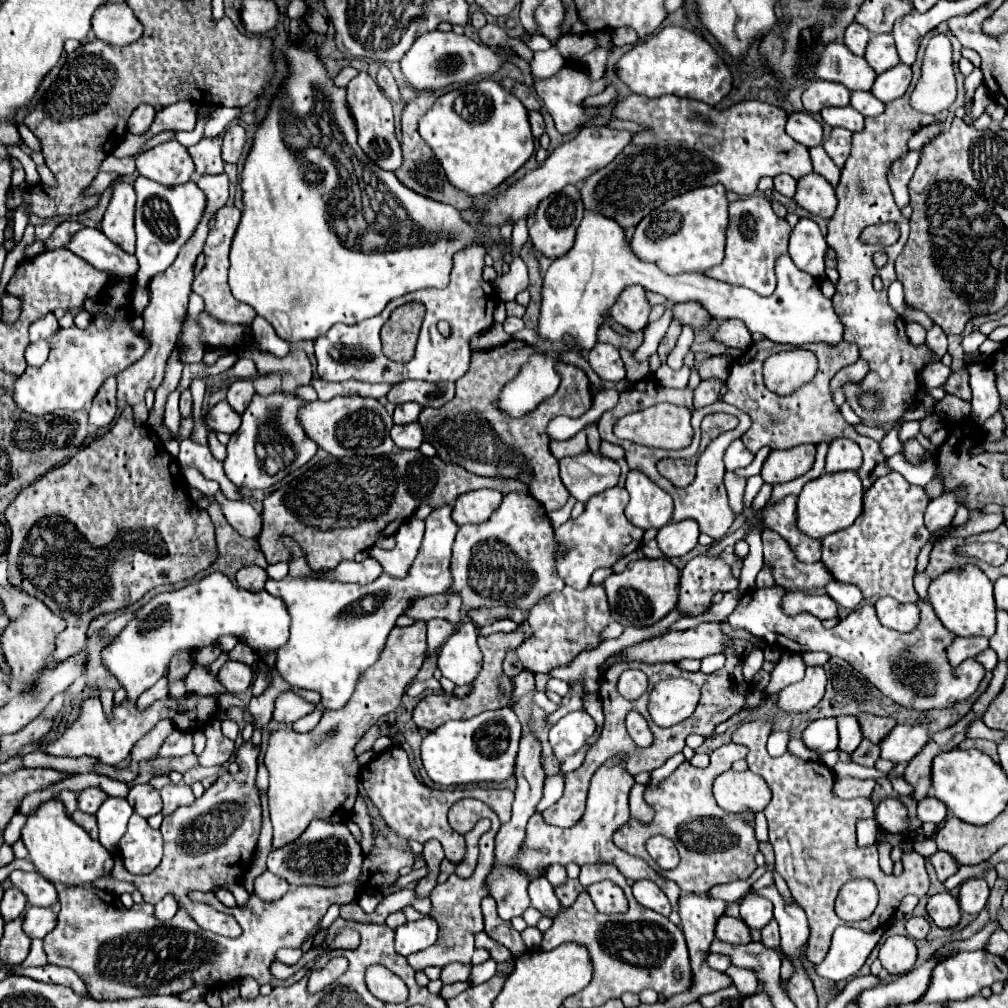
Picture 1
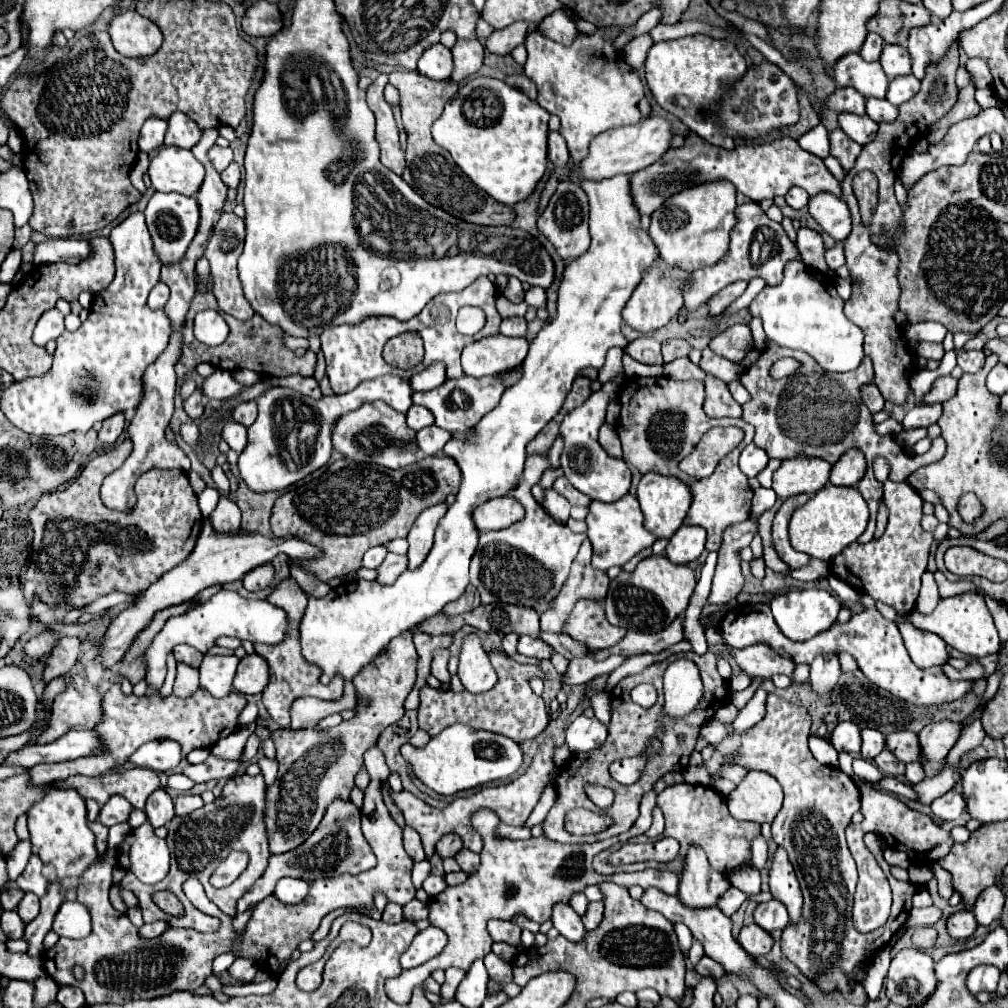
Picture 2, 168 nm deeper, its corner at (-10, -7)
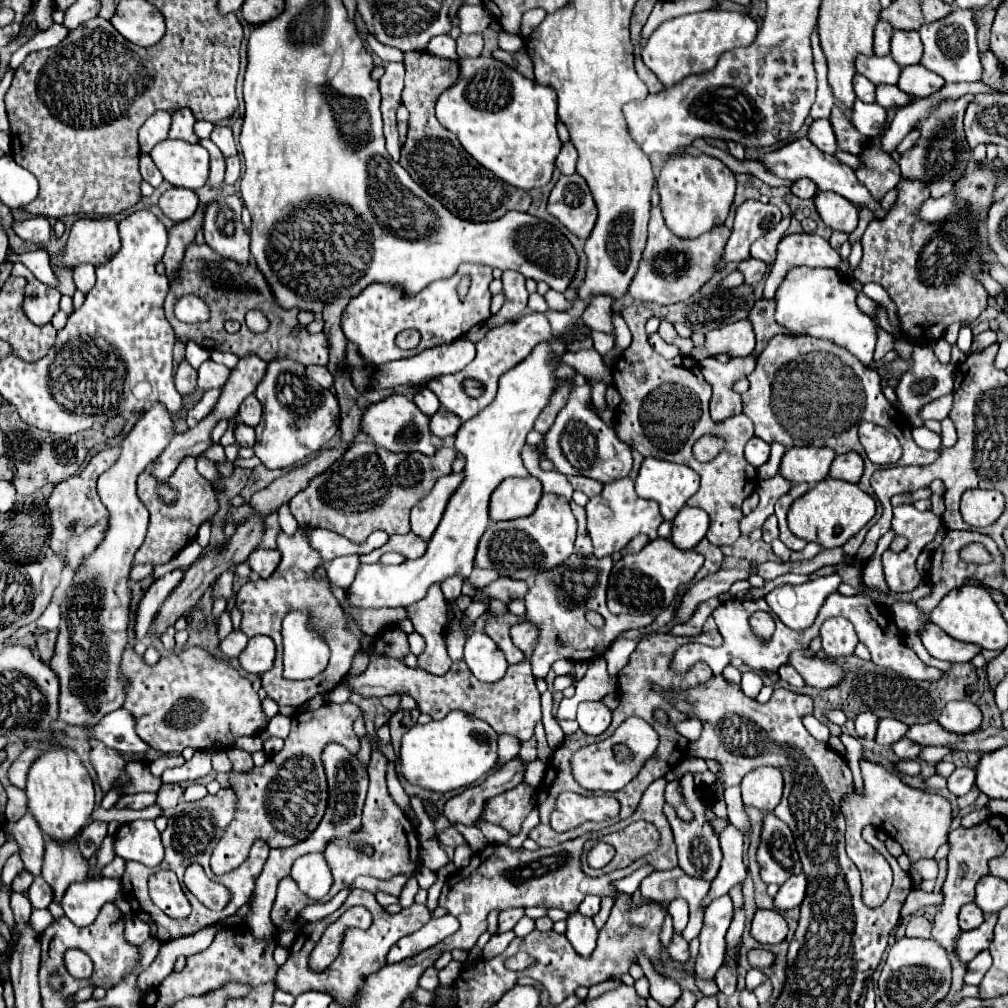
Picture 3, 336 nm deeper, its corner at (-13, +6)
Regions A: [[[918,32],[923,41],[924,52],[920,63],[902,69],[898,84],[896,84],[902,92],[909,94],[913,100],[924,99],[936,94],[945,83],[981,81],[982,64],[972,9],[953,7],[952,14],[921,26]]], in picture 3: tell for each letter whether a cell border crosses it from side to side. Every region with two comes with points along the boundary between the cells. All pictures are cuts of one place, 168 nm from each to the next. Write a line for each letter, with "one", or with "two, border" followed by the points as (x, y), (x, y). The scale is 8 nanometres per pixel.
A: two, border (920, 63), (940, 75), (946, 82)

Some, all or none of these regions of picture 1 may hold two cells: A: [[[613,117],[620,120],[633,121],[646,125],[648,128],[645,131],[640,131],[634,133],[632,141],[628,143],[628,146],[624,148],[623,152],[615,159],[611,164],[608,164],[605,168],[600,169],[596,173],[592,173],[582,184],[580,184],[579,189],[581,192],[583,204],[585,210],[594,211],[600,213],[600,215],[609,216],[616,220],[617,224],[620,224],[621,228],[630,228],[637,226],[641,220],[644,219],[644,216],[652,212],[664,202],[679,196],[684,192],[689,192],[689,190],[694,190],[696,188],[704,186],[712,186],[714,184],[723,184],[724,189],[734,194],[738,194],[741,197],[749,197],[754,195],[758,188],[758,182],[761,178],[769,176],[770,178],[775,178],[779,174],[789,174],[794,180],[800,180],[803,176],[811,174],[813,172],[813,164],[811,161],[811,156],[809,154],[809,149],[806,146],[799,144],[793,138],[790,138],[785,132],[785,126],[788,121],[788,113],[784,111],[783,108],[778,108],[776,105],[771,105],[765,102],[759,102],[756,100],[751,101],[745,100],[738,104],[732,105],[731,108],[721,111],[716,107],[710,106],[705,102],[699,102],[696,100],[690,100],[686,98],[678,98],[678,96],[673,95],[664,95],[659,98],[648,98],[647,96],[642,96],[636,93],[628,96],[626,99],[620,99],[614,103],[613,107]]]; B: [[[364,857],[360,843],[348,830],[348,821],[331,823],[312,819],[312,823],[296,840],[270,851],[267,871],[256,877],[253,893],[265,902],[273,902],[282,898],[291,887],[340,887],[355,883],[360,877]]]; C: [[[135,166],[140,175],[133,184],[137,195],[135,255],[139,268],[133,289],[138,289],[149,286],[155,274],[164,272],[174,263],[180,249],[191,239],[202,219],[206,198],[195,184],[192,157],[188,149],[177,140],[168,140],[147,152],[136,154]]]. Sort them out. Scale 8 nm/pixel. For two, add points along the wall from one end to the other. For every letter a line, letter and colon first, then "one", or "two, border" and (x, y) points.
A: one
B: two, border (267, 871), (269, 870), (281, 875), (291, 886)
C: two, border (140, 176), (143, 175), (166, 186), (193, 180)

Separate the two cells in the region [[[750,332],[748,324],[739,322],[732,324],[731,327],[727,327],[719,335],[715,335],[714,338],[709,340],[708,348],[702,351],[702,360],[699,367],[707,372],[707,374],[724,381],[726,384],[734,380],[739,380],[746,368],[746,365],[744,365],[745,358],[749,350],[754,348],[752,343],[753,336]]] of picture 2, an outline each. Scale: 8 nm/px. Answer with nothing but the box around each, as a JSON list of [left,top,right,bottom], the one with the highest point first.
[[708,322,753,363],[699,348,746,384]]

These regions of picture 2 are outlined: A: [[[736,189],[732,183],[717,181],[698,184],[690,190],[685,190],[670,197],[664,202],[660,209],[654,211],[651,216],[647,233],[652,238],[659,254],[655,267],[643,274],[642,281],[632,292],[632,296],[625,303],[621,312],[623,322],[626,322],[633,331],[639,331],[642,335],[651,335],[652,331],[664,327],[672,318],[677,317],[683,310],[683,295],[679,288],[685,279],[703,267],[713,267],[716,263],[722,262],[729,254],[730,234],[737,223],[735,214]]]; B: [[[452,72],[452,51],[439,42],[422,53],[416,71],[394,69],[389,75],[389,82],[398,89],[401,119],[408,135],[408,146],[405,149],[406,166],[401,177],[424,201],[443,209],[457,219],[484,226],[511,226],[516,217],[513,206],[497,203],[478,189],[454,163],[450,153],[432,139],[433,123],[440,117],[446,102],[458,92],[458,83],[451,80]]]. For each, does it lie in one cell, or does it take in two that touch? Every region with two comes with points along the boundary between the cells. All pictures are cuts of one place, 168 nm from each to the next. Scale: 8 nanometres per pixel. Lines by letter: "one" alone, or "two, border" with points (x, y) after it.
A: two, border (659, 259), (667, 265), (684, 270), (689, 275)
B: two, border (416, 70), (433, 80), (450, 80)

